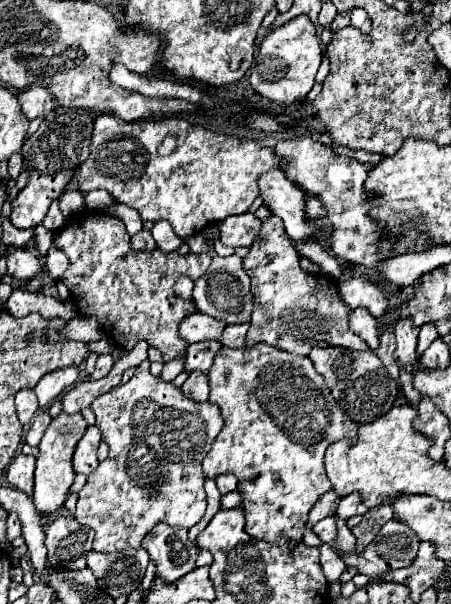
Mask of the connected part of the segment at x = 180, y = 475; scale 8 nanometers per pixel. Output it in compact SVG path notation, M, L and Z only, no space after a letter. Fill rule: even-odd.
M143 360L127 384L119 384L93 400L91 410L97 416L101 438L109 444L107 460L99 462L95 472L89 474L87 484L79 492L75 520L95 530L93 550L115 552L127 546L139 548L145 534L157 524L179 528L195 526L205 514L205 490L201 460L211 450L213 440L223 428L223 416L217 404L195 404L187 400L171 382L151 376L149 362Z

